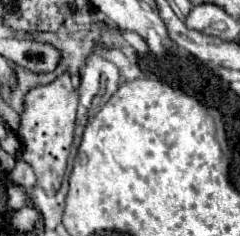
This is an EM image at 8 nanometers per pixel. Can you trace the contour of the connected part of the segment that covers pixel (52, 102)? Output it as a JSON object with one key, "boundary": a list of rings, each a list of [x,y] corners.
{"boundary":[[[62,73],[58,79],[54,79],[48,85],[36,85],[24,95],[24,109],[20,113],[20,127],[16,129],[16,135],[22,143],[22,149],[18,153],[20,159],[24,159],[28,165],[32,165],[40,187],[54,195],[60,189],[66,161],[70,155],[72,139],[74,139],[74,119],[76,119],[76,107],[78,107],[78,91],[72,85],[70,73]]]}

